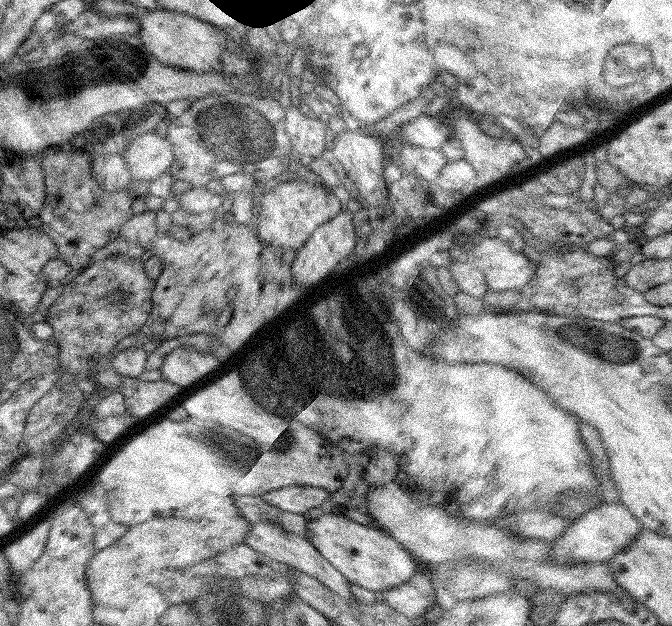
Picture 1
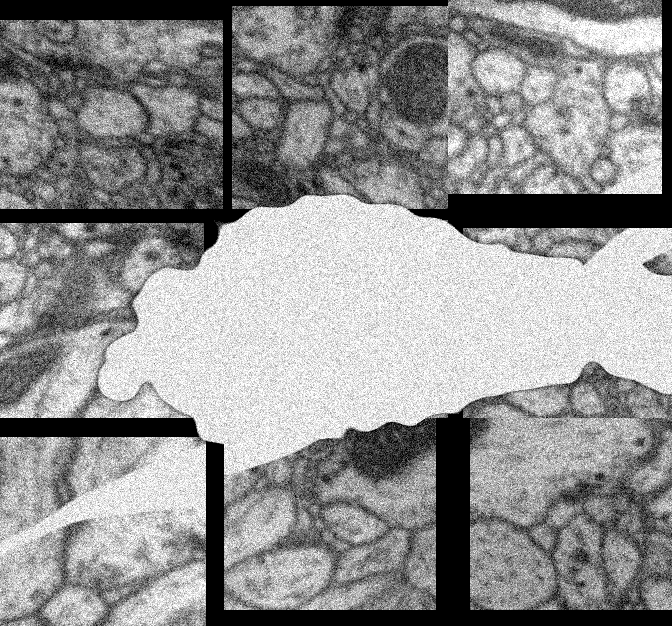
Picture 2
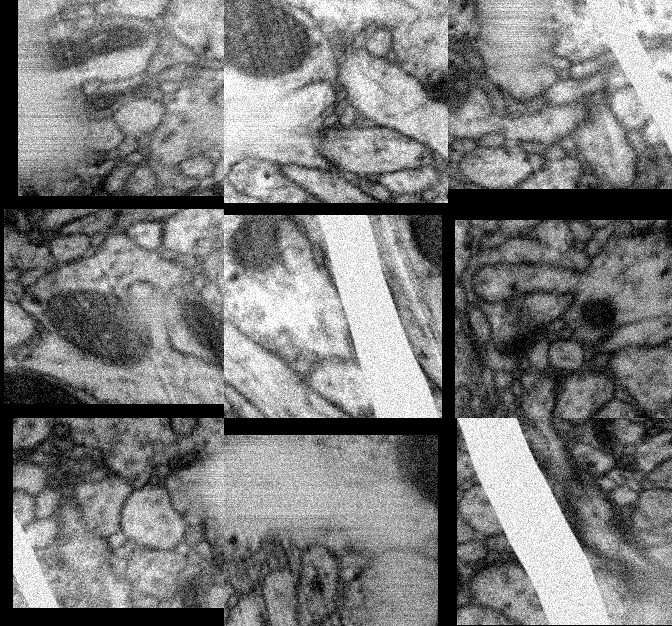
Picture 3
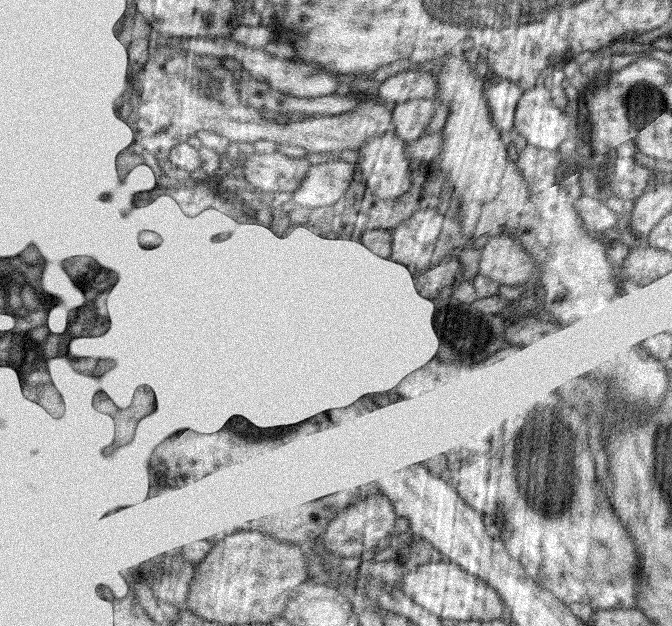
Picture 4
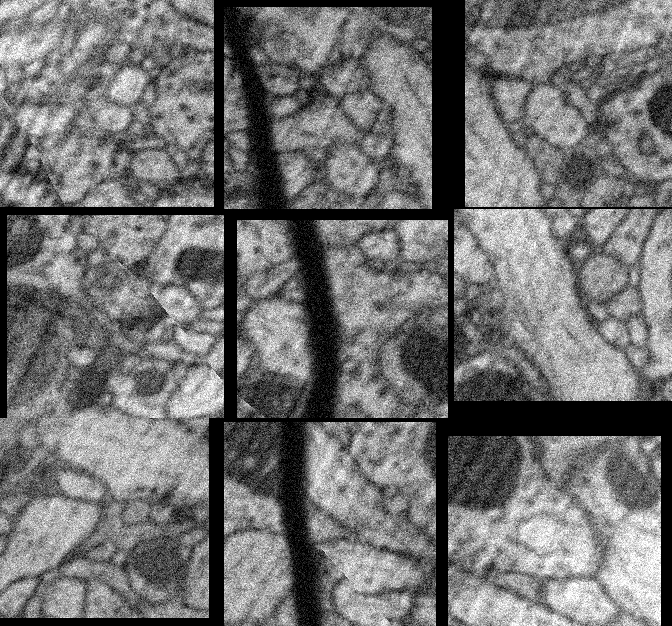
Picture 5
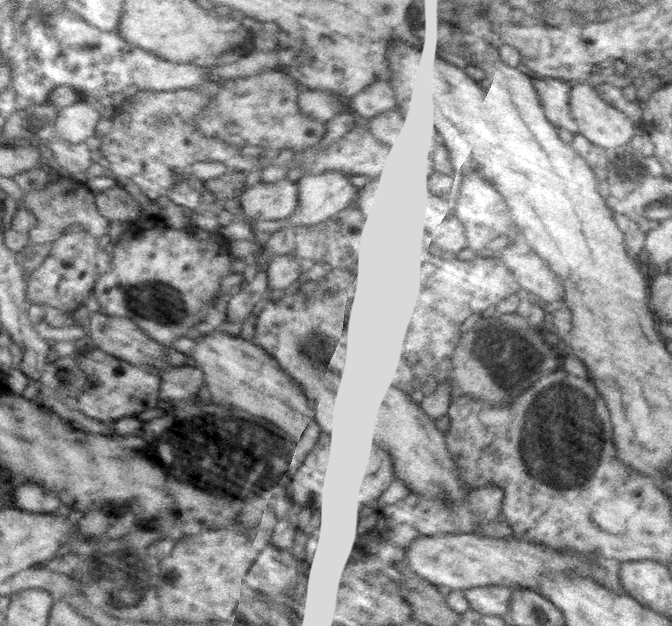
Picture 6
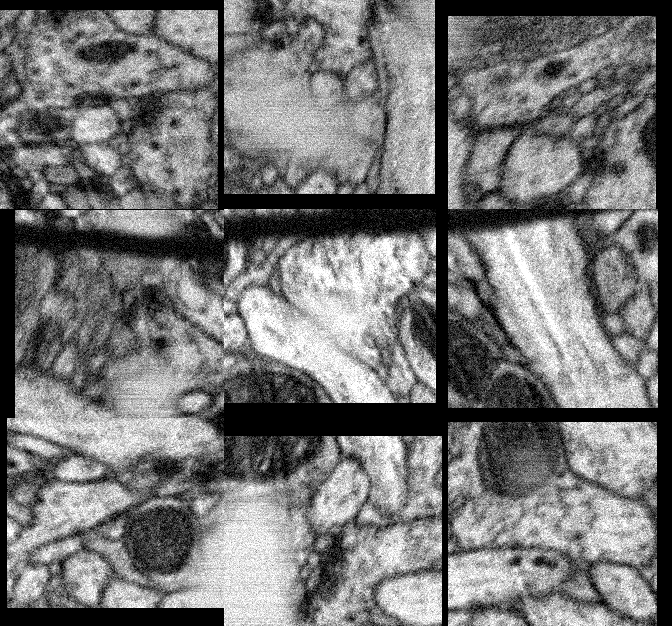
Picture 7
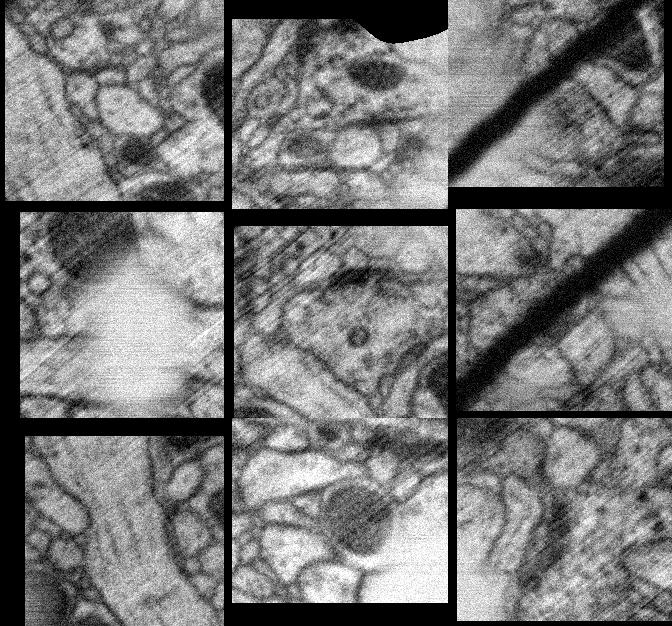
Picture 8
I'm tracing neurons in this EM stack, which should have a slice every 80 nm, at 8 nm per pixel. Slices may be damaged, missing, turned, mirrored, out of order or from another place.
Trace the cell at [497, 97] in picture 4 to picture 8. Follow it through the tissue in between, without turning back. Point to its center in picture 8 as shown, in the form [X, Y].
[80, 87]

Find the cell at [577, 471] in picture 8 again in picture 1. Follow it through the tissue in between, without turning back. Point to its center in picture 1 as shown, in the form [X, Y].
[293, 500]

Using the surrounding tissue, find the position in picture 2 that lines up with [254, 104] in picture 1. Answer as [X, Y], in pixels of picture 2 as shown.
[401, 48]

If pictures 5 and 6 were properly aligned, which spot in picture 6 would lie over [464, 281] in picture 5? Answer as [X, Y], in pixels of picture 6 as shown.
[534, 298]

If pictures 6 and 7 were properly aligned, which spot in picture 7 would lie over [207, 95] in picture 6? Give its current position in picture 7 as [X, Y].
[228, 69]

